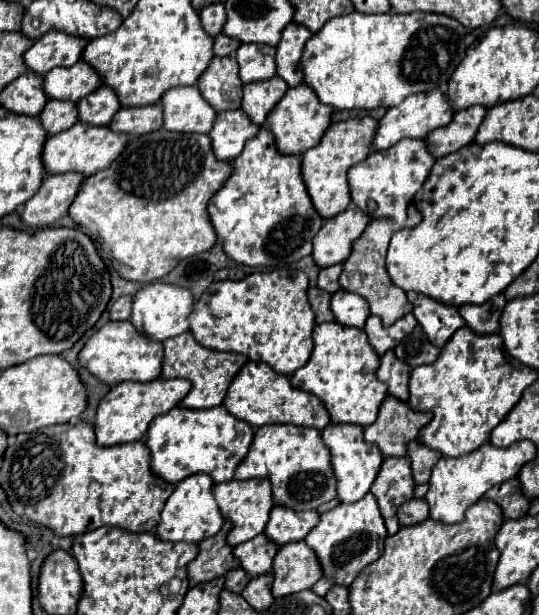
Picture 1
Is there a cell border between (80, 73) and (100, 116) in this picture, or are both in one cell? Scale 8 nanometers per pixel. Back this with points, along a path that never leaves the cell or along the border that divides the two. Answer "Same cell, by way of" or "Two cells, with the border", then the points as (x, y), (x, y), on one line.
Two cells, with the border (76, 103), (102, 85)

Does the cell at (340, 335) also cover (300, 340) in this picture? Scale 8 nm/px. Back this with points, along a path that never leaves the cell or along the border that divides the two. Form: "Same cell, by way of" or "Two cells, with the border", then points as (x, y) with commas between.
Two cells, with the border (290, 377), (301, 366), (304, 366), (311, 357), (314, 346), (312, 331), (316, 324)

